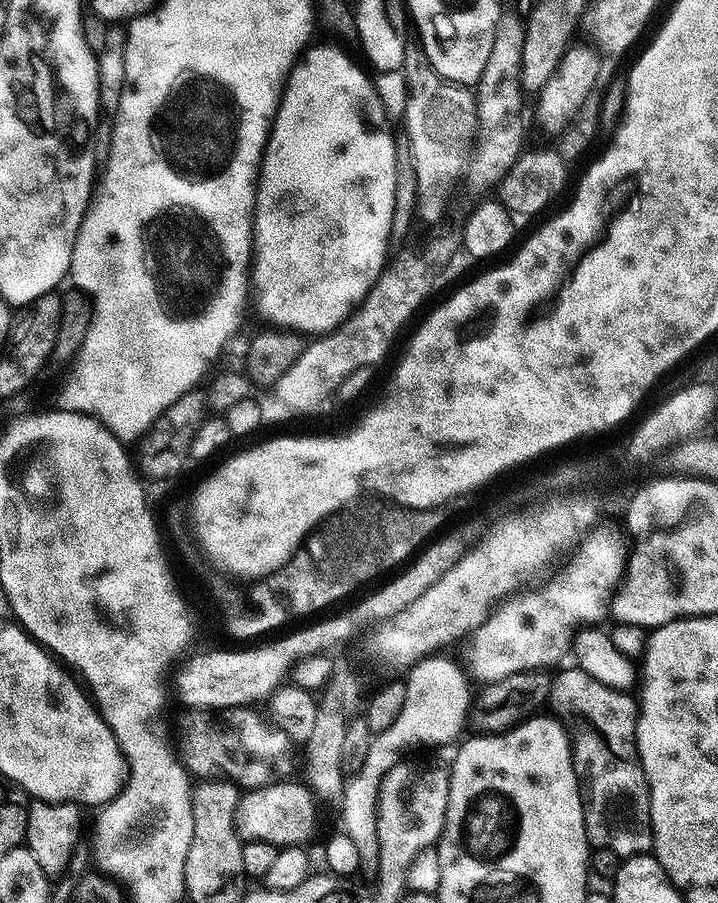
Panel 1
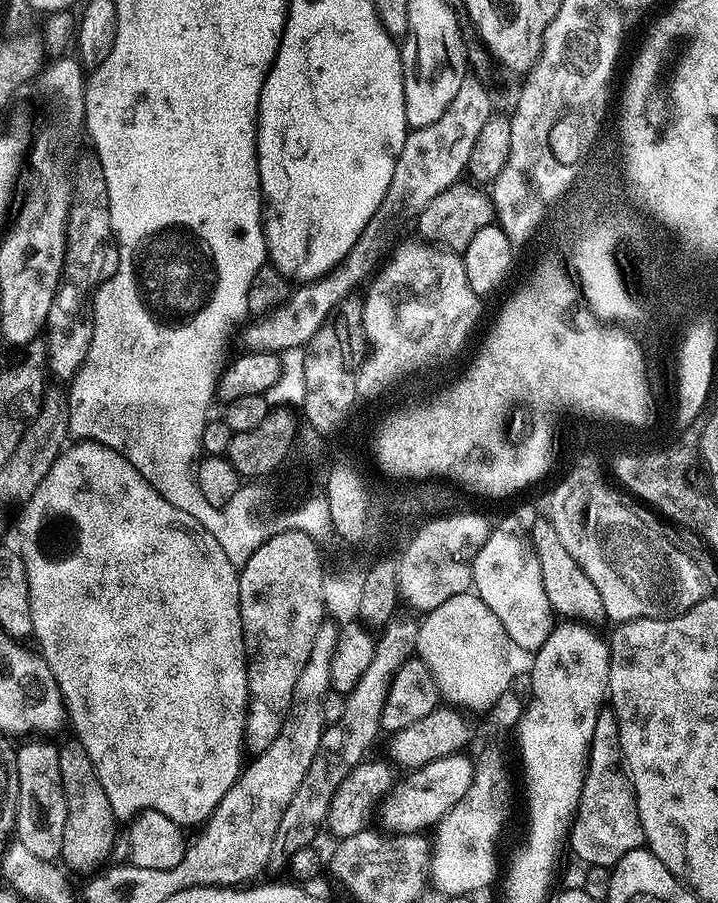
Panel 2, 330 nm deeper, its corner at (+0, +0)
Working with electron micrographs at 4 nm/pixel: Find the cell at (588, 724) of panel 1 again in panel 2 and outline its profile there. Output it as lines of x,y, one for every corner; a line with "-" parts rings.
611,706
601,708
598,722
594,722
594,738
590,738
588,768
584,772
582,794
566,840
570,852
572,848
578,859
585,860
585,865
606,869
611,869
612,865
630,854
630,850
645,847
636,795
632,783
628,781
628,773
622,767
618,718

